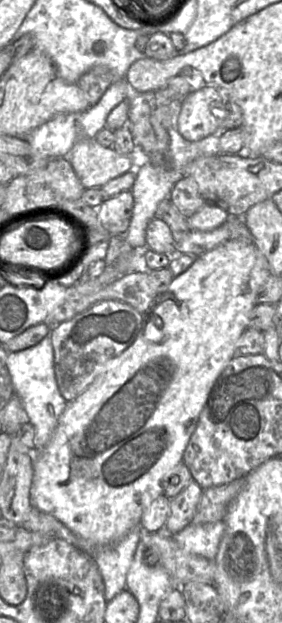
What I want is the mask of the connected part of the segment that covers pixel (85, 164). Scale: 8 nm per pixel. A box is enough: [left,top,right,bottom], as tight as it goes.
[67,138,139,188]

